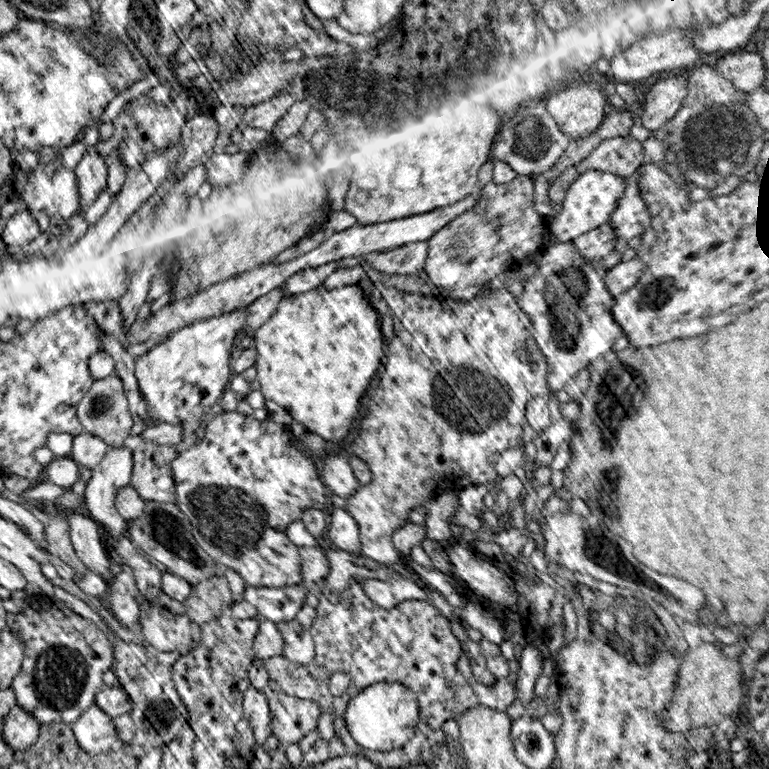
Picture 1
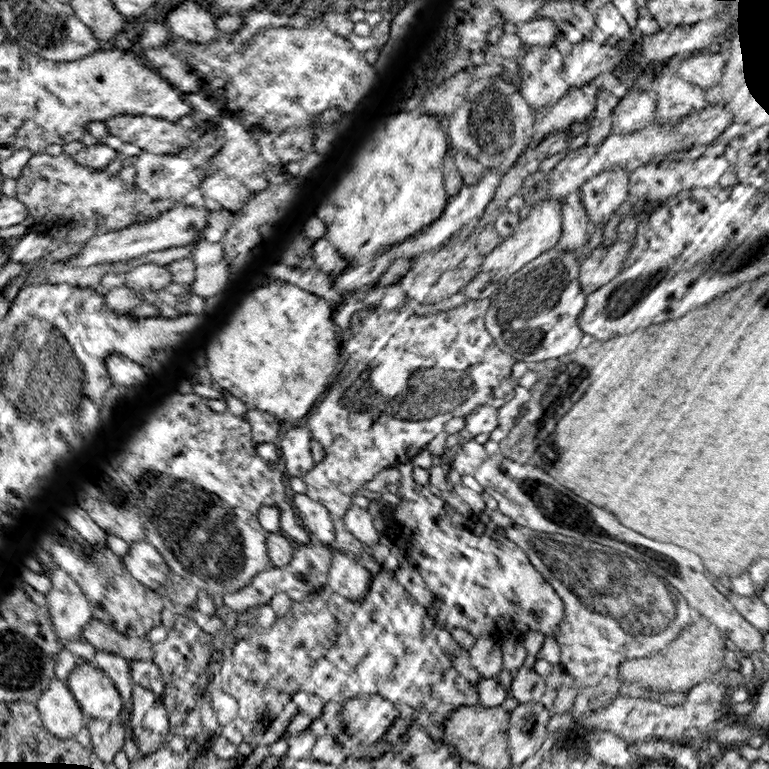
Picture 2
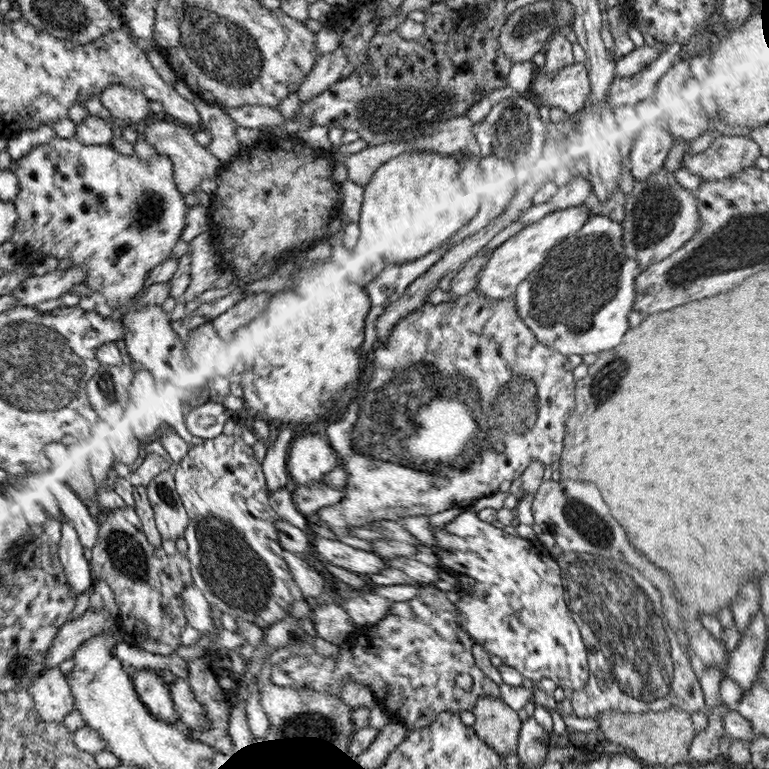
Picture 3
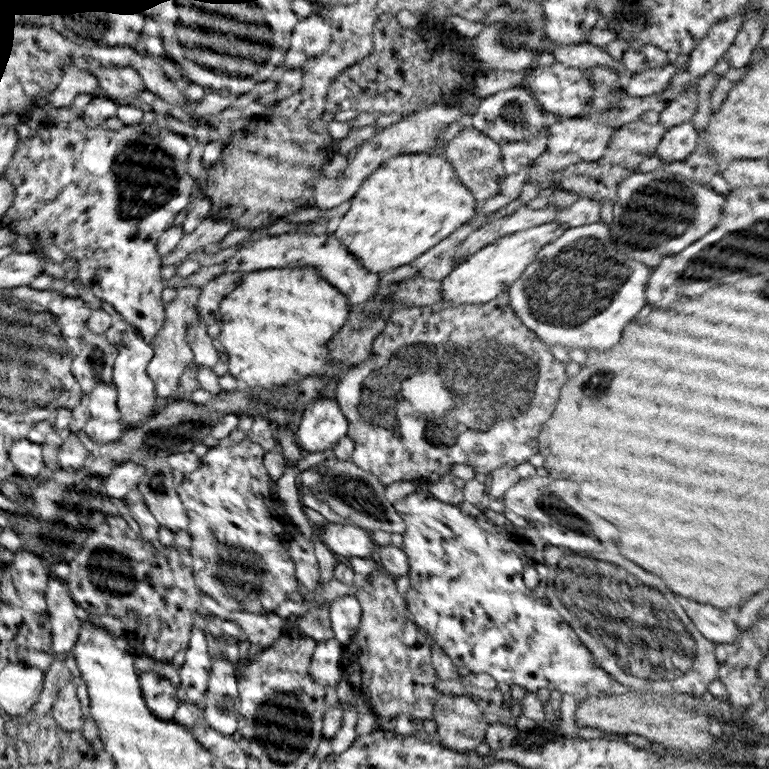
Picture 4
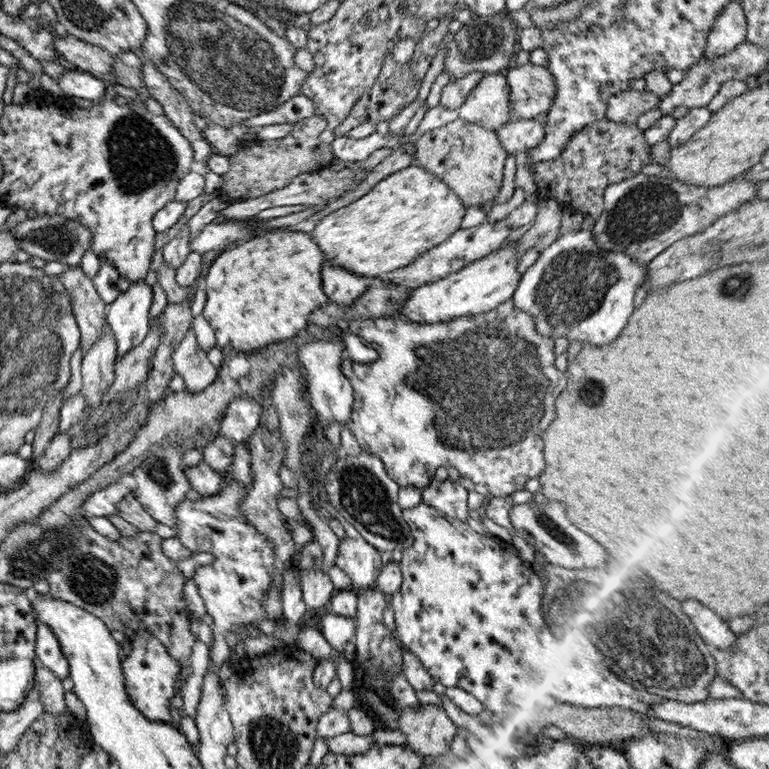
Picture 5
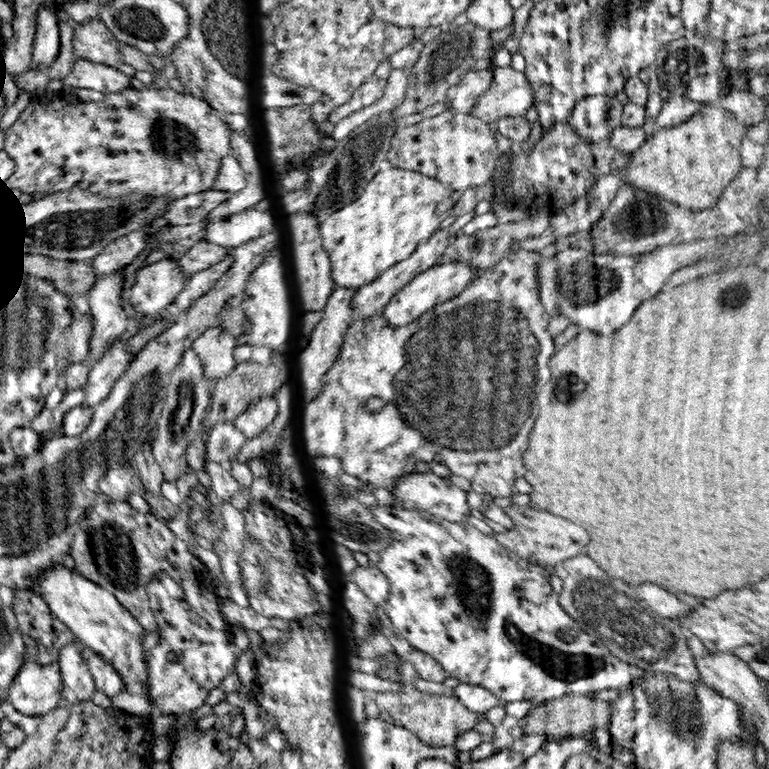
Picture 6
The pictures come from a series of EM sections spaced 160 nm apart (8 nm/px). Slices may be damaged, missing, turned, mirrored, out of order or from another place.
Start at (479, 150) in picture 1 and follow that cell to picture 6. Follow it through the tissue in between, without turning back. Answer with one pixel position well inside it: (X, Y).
(400, 209)

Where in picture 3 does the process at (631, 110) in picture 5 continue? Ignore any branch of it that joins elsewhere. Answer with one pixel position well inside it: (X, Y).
(638, 58)

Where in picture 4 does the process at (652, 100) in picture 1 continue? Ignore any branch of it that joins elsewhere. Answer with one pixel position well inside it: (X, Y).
(632, 143)

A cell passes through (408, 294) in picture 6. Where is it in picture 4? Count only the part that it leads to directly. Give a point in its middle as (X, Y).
(487, 274)

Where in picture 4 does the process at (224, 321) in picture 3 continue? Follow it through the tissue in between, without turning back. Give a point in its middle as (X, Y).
(211, 294)

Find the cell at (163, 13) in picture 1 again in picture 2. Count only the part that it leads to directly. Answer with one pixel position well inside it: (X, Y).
(191, 24)

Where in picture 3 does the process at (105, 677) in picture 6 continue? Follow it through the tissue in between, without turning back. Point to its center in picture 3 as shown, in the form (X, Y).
(77, 573)

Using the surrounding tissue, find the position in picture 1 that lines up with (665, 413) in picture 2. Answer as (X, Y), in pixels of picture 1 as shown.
(705, 423)

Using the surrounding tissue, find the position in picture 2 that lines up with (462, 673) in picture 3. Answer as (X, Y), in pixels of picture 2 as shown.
(425, 673)

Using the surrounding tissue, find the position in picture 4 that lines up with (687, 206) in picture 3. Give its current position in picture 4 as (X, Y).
(689, 219)

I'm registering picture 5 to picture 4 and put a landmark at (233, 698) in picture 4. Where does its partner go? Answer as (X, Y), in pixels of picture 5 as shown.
(226, 713)

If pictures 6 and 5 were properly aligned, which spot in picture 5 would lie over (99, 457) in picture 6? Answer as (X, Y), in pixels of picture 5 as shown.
(80, 482)

